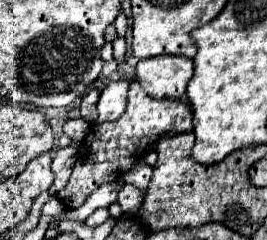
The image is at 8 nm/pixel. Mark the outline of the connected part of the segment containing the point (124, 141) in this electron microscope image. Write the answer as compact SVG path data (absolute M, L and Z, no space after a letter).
M132 82L126 112L114 122L102 122L92 128L94 132L90 132L84 150L78 154L78 160L72 168L72 176L66 188L58 192L58 198L66 208L80 208L98 186L118 180L162 134L192 132L192 110L184 100L170 100L170 98L154 100L142 90L138 82Z

